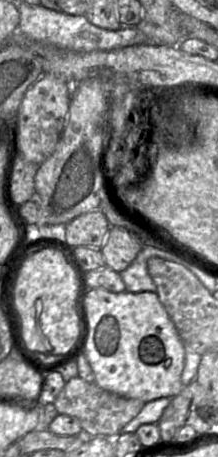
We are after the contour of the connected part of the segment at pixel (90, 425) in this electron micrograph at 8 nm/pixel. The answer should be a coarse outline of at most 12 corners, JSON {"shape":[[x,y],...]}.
{"shape":[[80,377],[53,400],[86,436],[116,438],[145,402]]}

